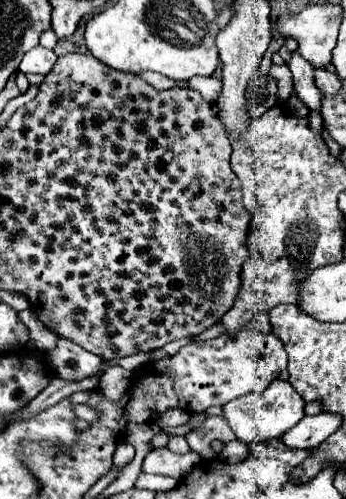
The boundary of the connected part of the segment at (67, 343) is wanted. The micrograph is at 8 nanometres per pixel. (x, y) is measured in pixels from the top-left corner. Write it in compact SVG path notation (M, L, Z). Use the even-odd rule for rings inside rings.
M58 337L56 347L50 351L50 359L56 375L68 381L80 381L84 377L94 375L102 363L98 355L88 353L66 337Z

